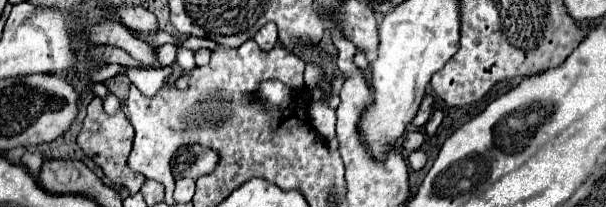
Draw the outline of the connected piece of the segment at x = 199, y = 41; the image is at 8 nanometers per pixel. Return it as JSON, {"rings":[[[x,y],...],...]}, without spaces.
{"rings":[[[195,36],[189,37],[182,44],[183,48],[190,49],[194,52],[196,52],[197,50],[202,49],[202,48],[207,48],[207,49],[210,49],[211,51],[213,51],[216,48],[218,48],[218,46],[219,45],[217,43],[215,43],[214,41],[212,41],[210,39],[199,38],[199,37],[195,37]]]}

